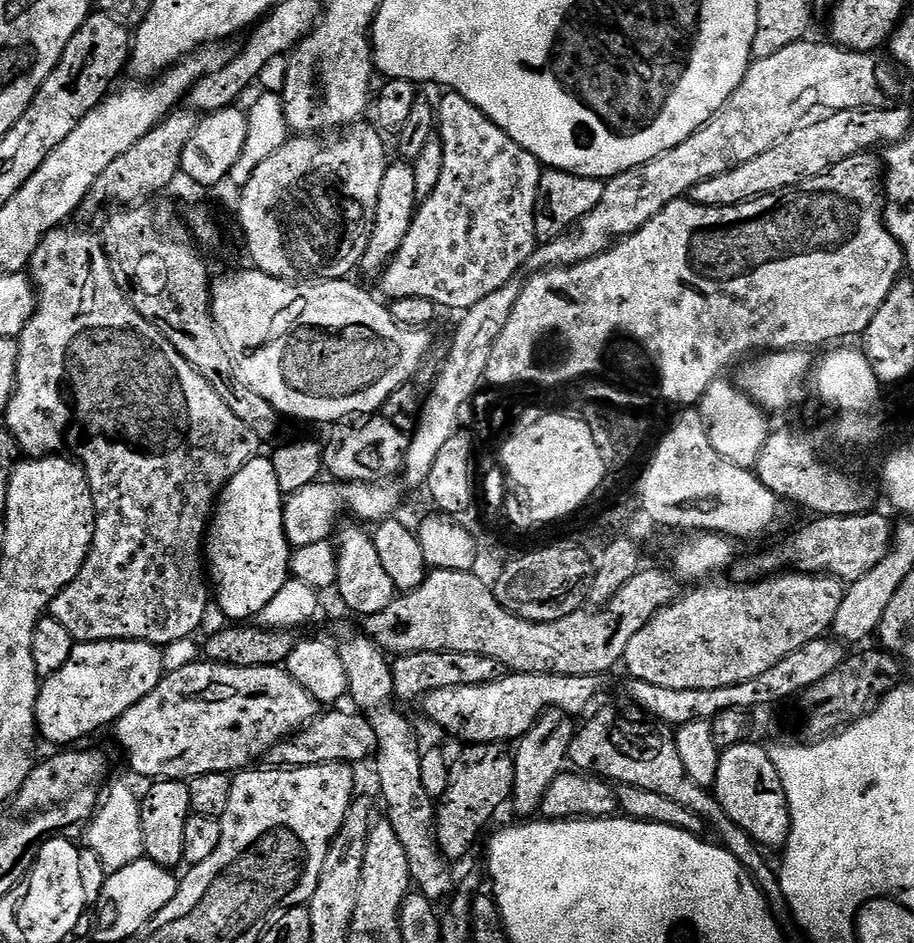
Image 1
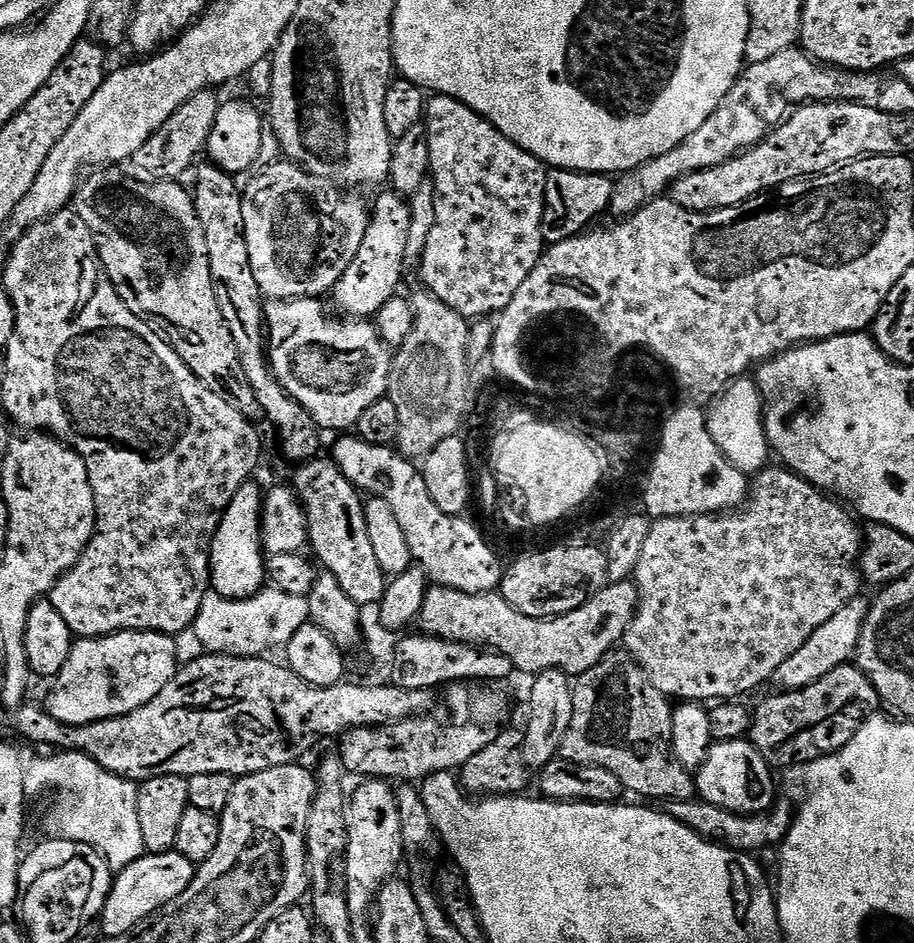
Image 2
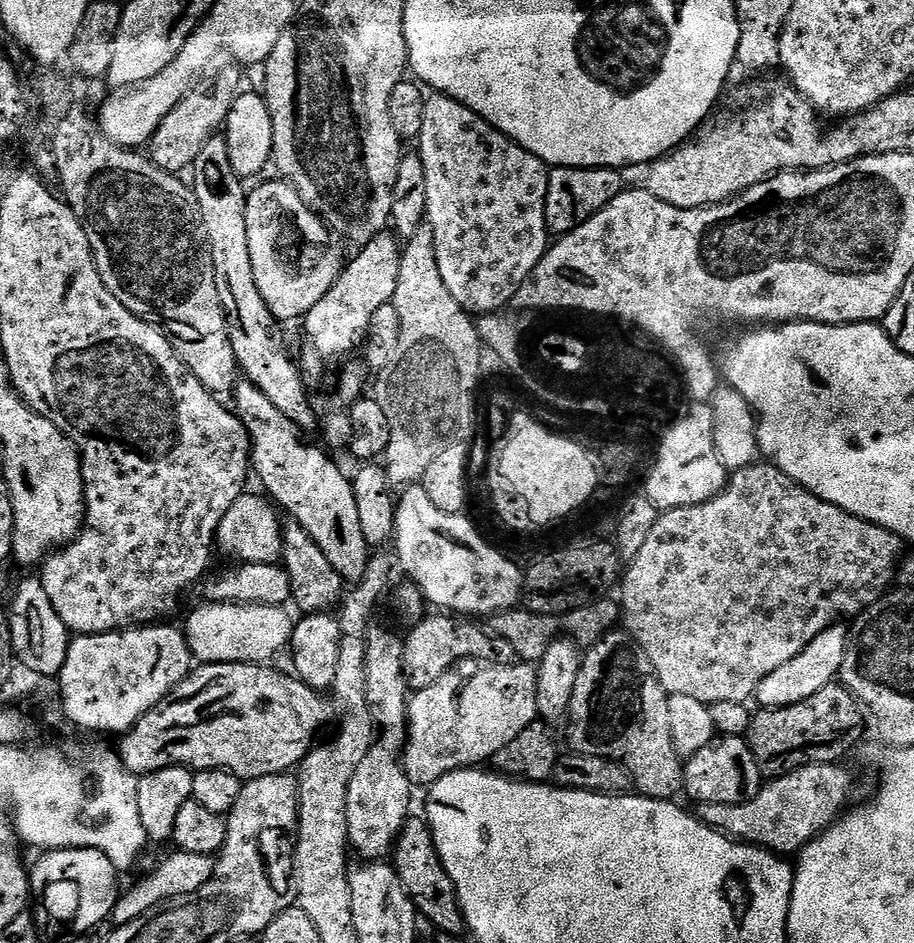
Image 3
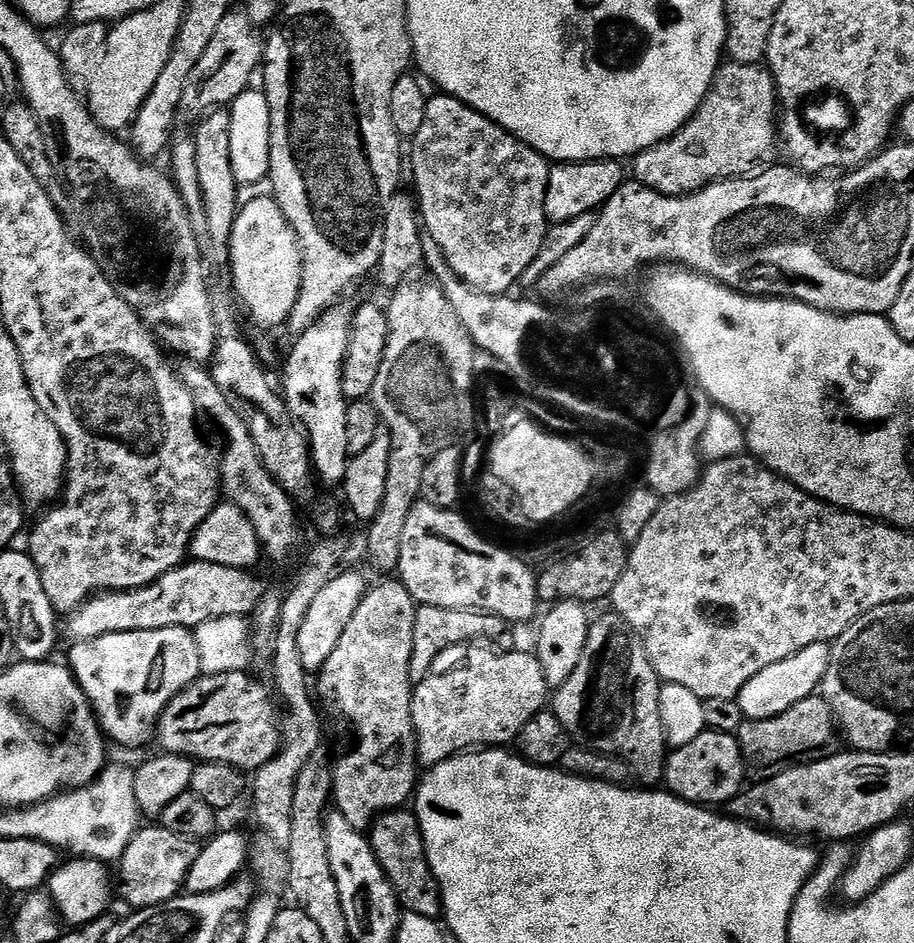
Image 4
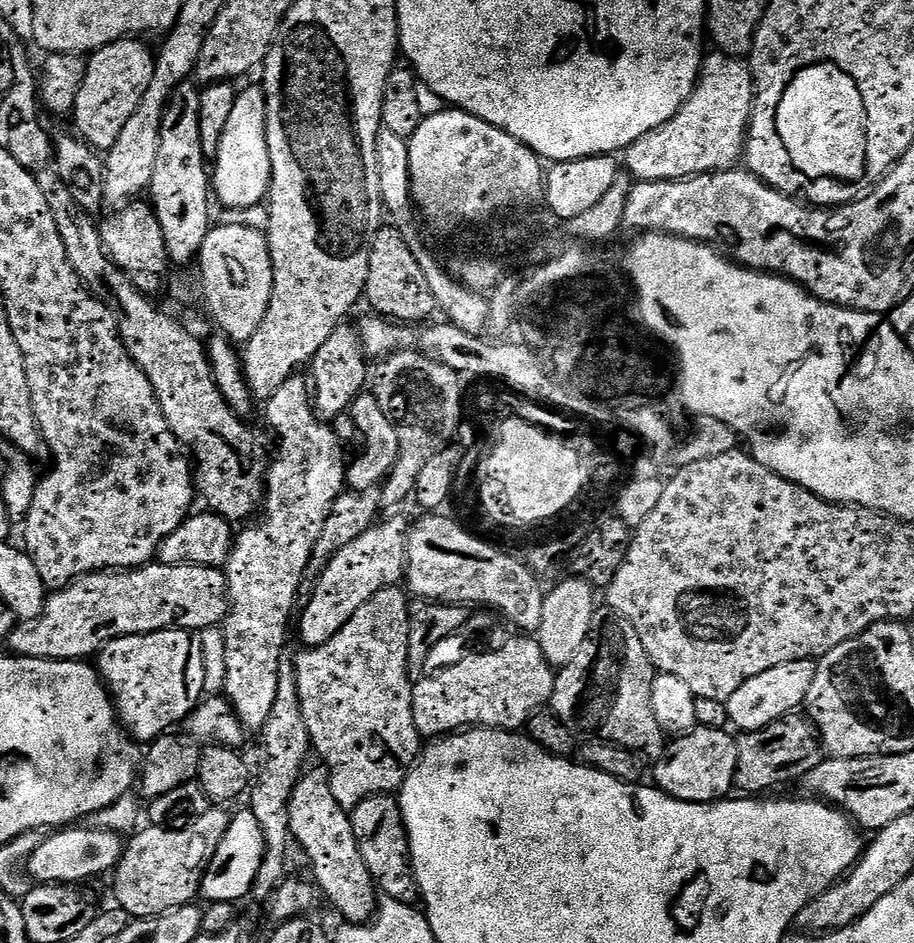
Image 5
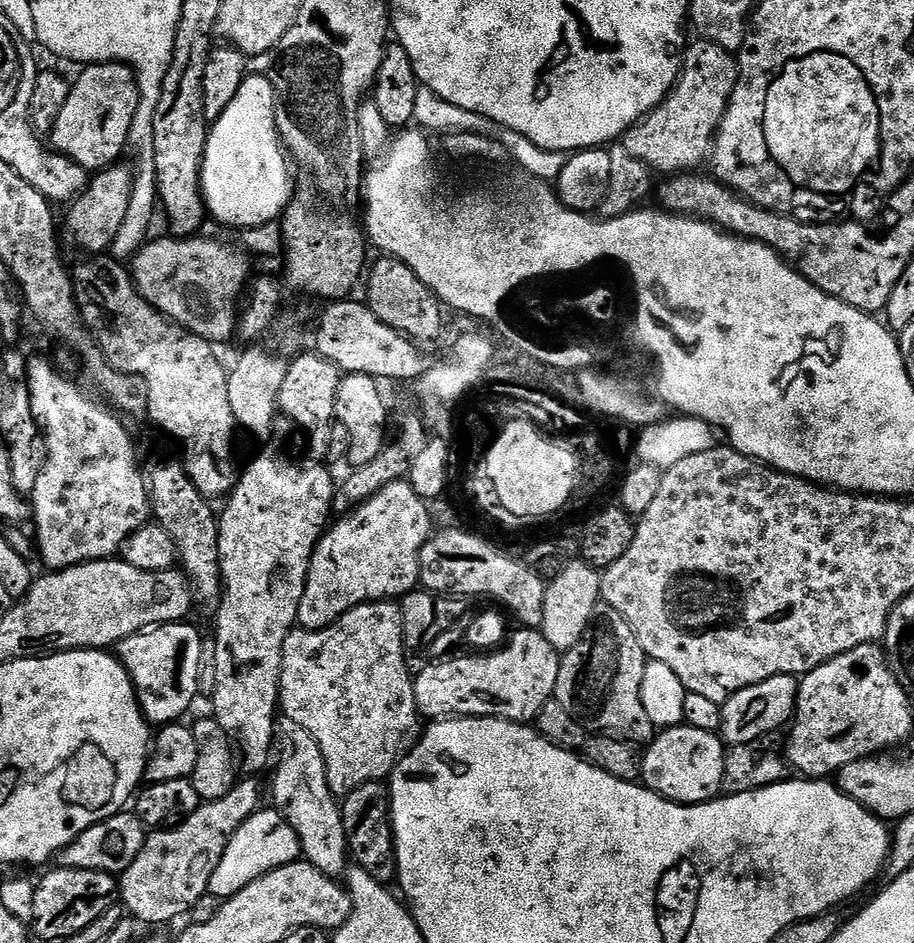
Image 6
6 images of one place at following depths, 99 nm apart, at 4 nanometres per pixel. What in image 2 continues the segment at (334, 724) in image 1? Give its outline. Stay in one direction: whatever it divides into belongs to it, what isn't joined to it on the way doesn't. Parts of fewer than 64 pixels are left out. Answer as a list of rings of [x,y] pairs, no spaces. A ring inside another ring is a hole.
[[[456,686],[448,696],[448,706],[452,717],[443,724],[440,720],[428,720],[427,715],[417,716],[410,720],[398,720],[391,724],[381,724],[379,728],[349,728],[339,737],[339,755],[344,761],[345,773],[352,772],[356,778],[375,778],[389,782],[422,782],[427,776],[439,772],[455,773],[463,768],[478,750],[486,750],[490,742],[502,731],[500,724],[500,696],[496,692],[474,692],[468,686]]]

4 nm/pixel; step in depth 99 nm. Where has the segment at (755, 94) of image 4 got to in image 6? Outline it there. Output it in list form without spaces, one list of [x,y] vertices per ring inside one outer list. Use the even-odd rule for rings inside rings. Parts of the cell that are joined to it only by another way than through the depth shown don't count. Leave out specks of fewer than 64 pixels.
[[[697,39],[695,43],[689,43],[682,53],[680,77],[670,95],[622,137],[623,150],[656,174],[684,174],[709,159],[712,141],[740,77],[733,53],[709,40]]]

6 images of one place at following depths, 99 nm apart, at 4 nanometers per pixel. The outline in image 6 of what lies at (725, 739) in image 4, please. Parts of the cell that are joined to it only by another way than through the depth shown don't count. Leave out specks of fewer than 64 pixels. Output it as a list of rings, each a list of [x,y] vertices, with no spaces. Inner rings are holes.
[[[686,723],[678,724],[675,728],[665,728],[643,749],[640,771],[642,783],[650,791],[660,793],[675,804],[706,804],[709,800],[717,799],[724,787],[725,751],[726,745],[717,733],[691,728]]]

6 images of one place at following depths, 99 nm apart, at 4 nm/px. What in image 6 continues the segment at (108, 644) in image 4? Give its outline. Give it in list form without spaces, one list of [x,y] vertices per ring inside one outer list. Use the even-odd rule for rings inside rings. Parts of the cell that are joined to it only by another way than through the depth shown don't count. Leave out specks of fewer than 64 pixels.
[[[192,622],[162,624],[120,641],[118,659],[123,662],[124,669],[127,670],[134,682],[136,693],[140,699],[140,709],[143,710],[149,725],[163,726],[177,723],[191,710],[192,703],[197,702],[199,697],[201,664],[205,655],[204,640],[200,637],[199,630],[192,625]]]

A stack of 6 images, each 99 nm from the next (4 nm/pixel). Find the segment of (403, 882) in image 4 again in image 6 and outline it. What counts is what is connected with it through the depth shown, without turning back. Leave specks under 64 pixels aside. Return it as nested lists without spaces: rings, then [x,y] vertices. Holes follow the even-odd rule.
[[[375,780],[358,786],[343,797],[340,813],[344,819],[348,855],[370,878],[391,885],[396,880],[396,843],[392,833],[392,798],[387,783]]]

